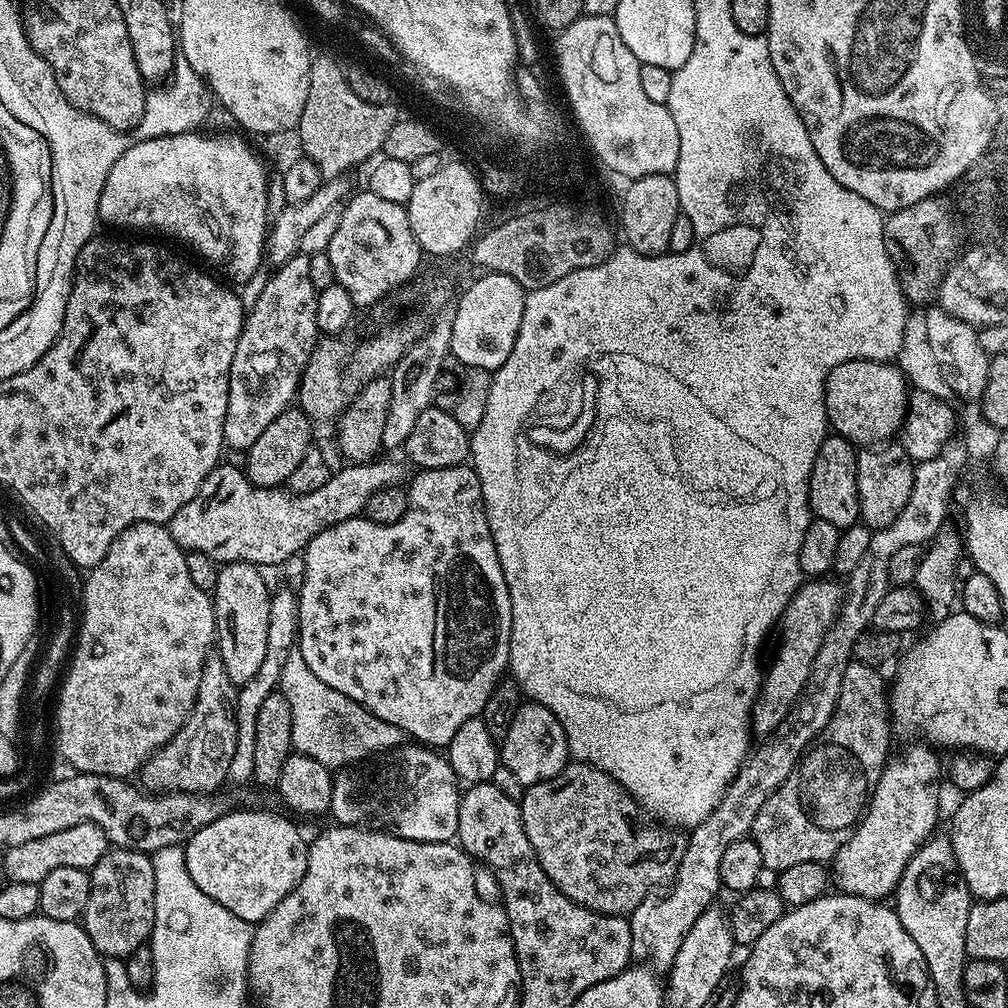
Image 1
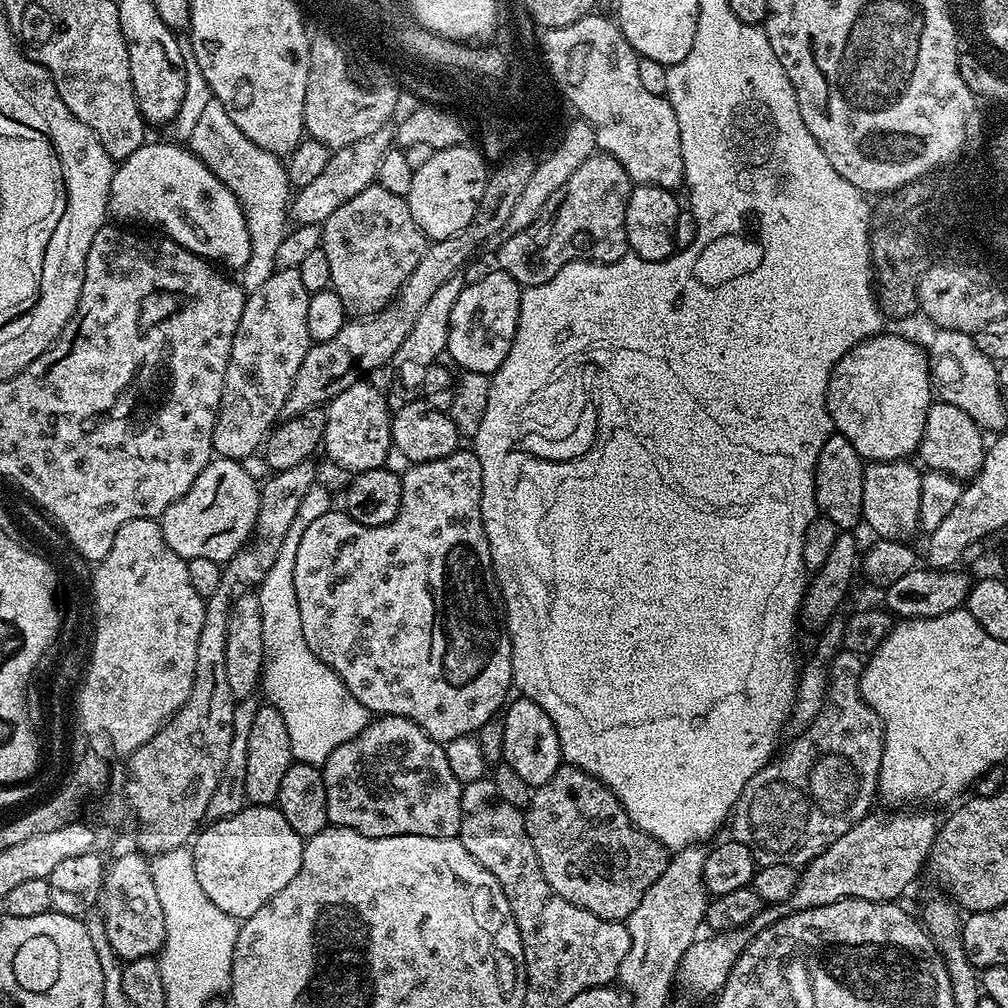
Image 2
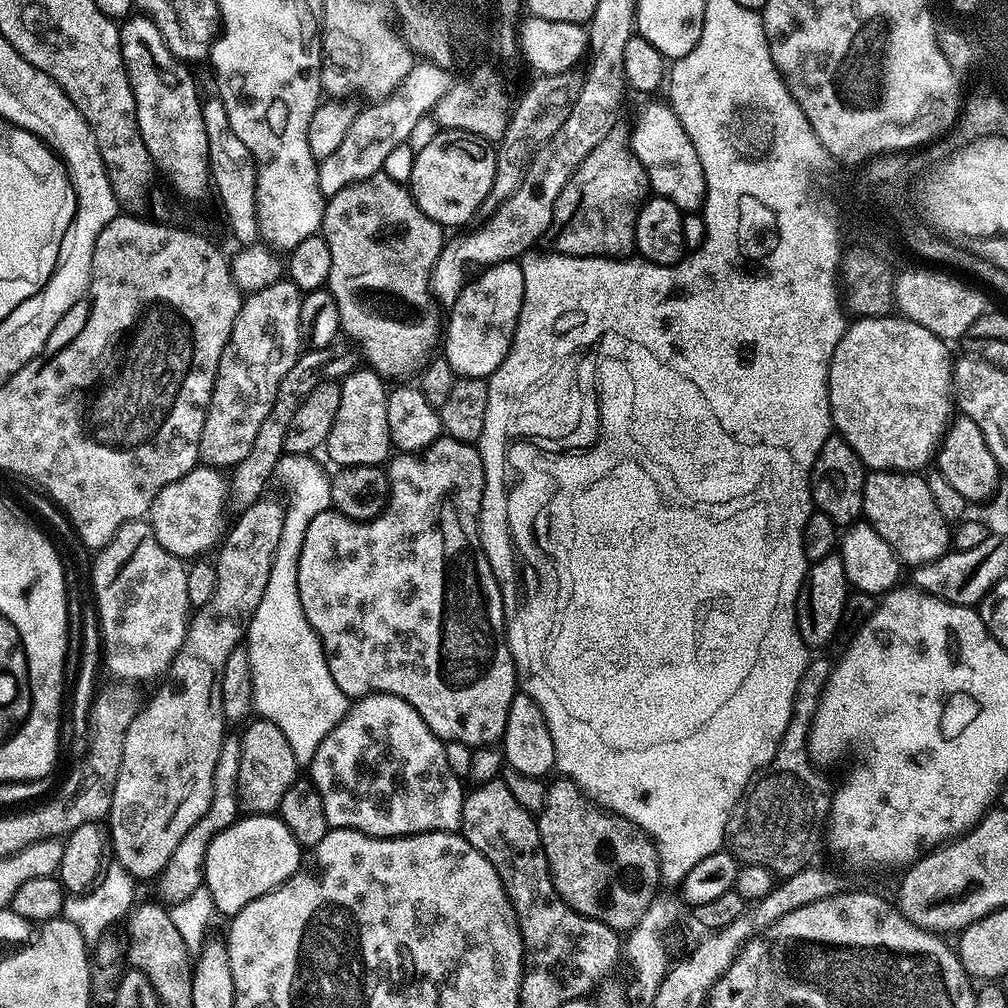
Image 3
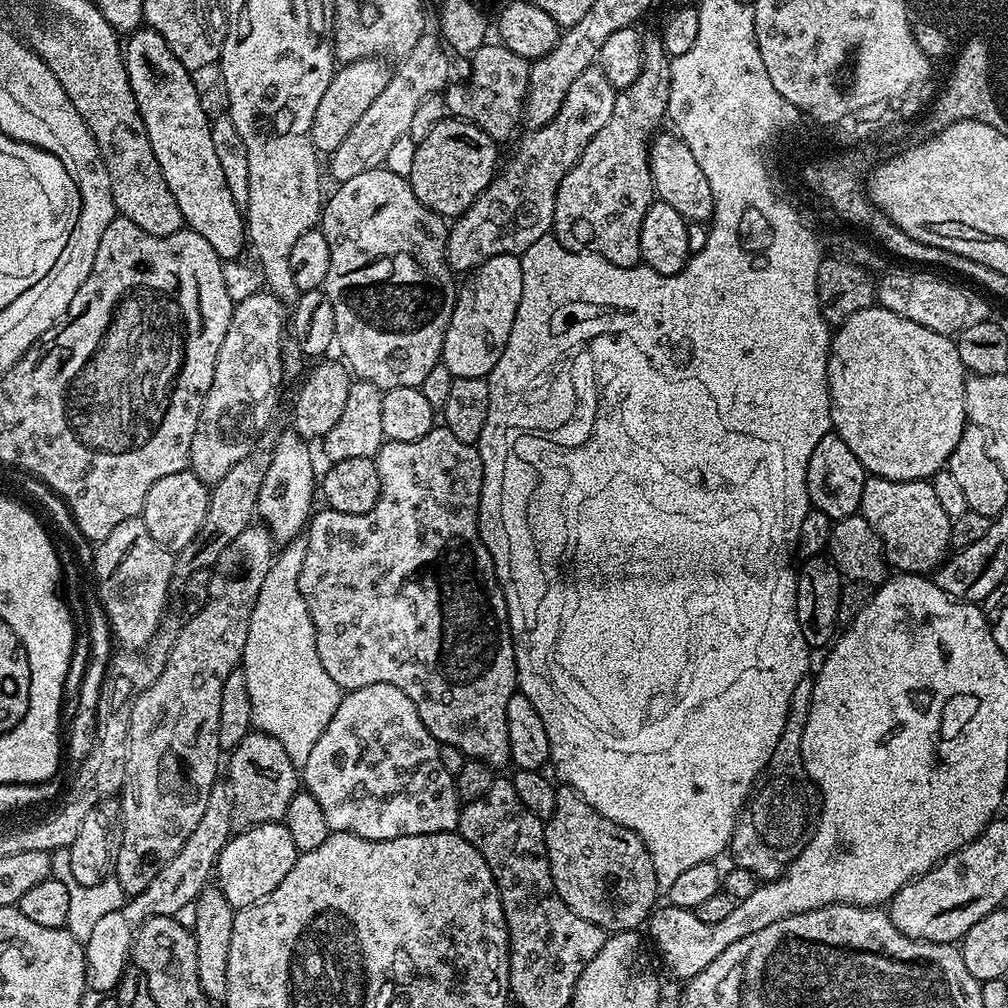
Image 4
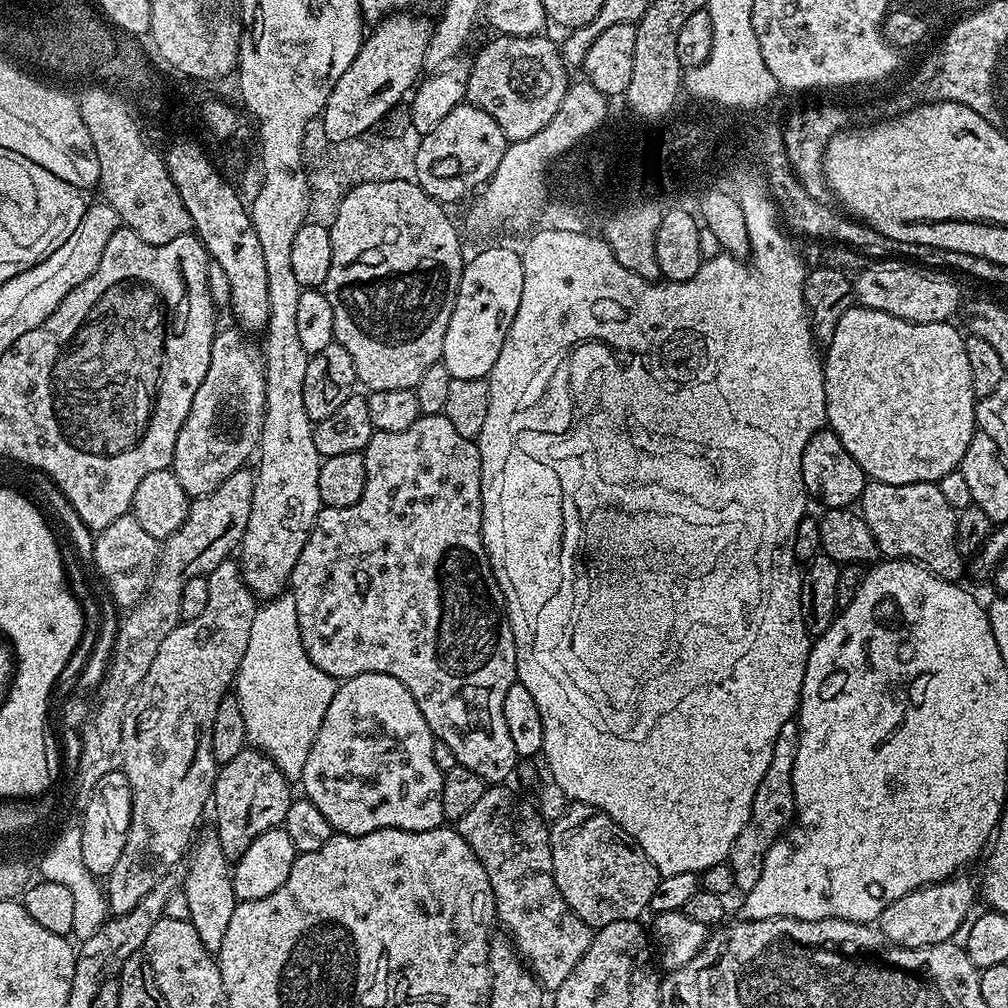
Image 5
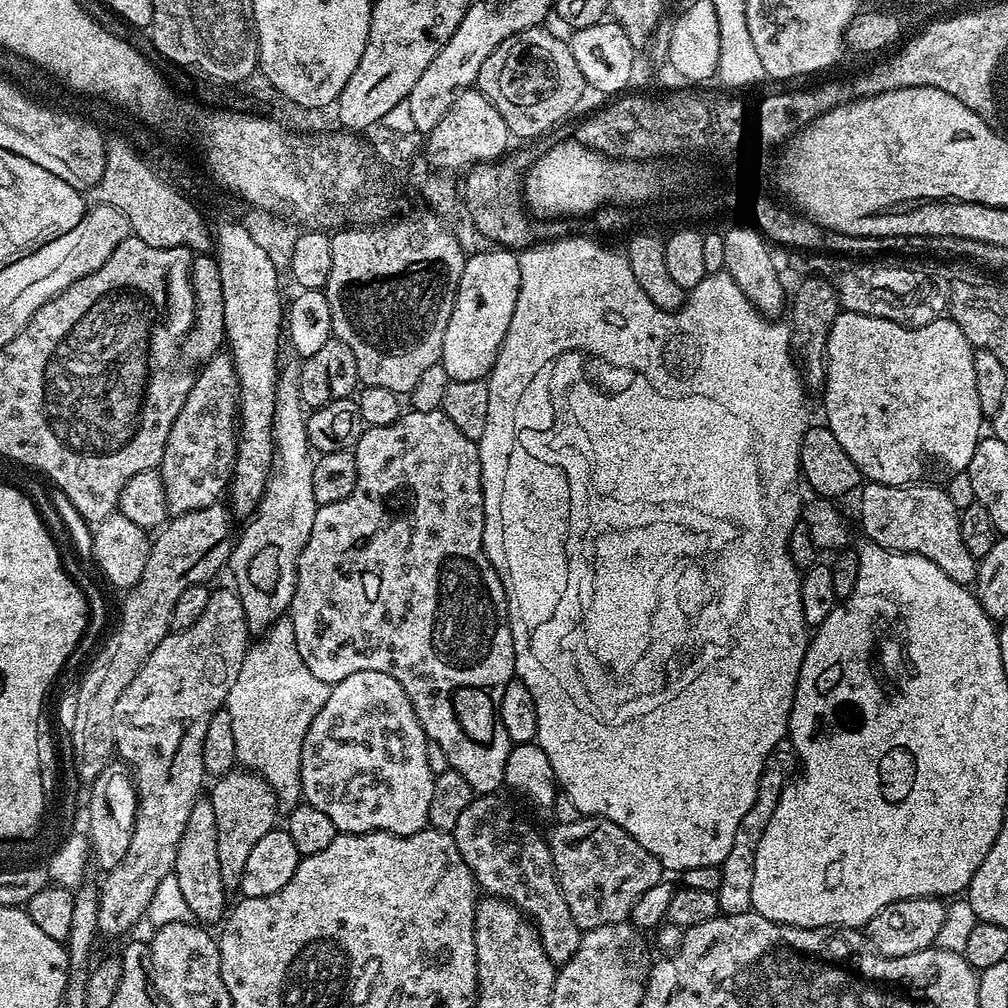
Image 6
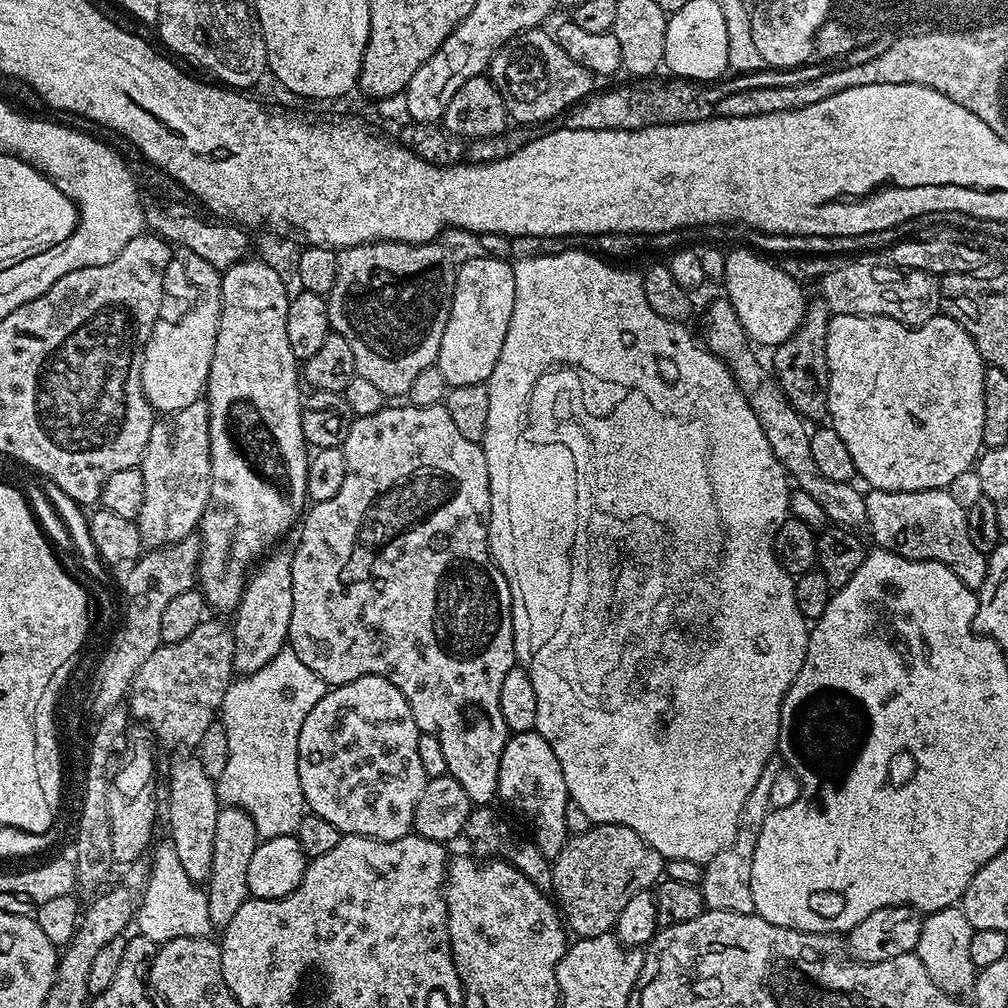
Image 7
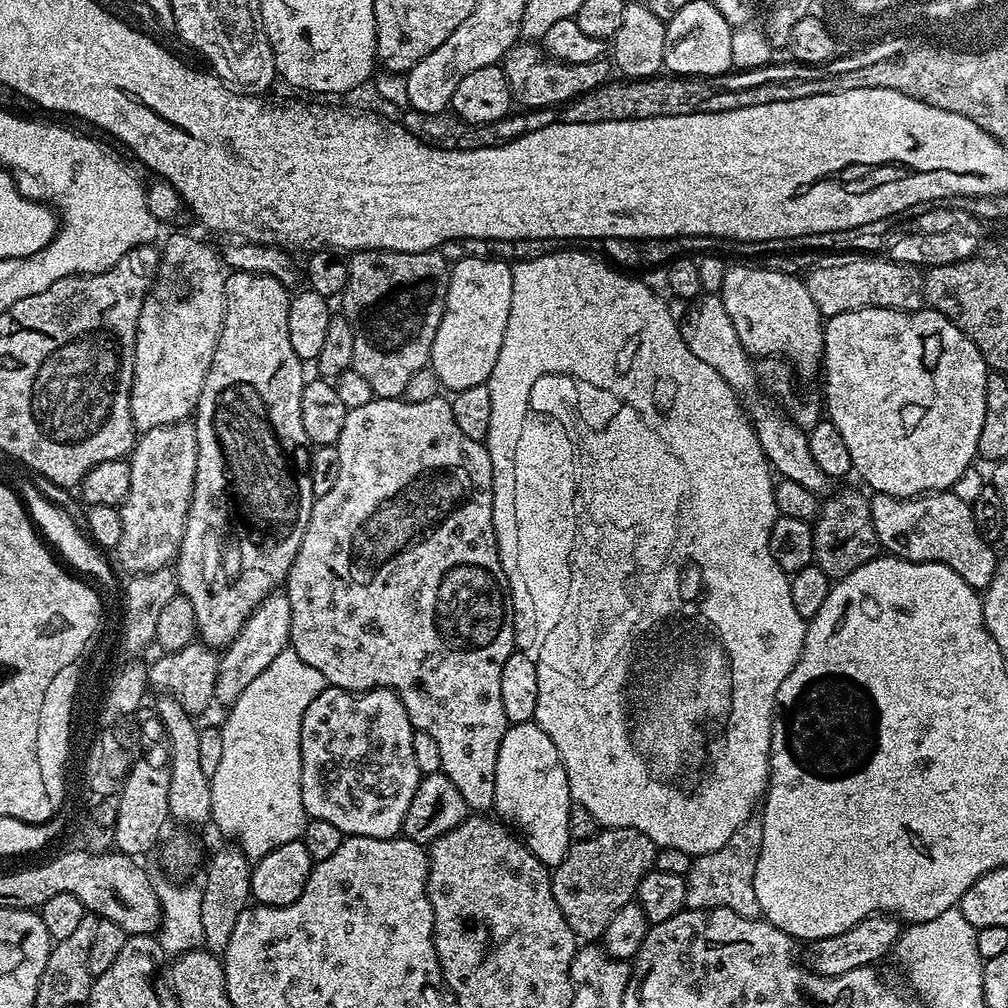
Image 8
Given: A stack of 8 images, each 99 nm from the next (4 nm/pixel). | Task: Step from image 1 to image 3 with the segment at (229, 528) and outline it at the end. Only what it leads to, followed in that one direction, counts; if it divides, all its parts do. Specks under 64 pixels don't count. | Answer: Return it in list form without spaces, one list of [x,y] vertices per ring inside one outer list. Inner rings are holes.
[[[211,466],[191,468],[185,476],[178,478],[178,482],[172,482],[170,486],[161,490],[158,498],[154,498],[150,523],[158,542],[162,542],[162,546],[166,546],[170,554],[181,558],[200,558],[208,554],[208,551],[211,553],[223,541],[230,524],[230,520],[224,517],[224,511],[228,508],[228,500],[230,504],[230,480],[221,469]]]

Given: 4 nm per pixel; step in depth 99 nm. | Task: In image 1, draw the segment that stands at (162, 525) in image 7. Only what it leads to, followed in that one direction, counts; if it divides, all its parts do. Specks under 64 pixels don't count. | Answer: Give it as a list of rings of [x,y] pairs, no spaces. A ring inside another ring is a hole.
[[[303,254],[291,256],[273,272],[276,273],[267,277],[258,302],[246,312],[238,346],[234,350],[234,362],[230,366],[230,390],[224,419],[224,442],[229,449],[246,450],[254,446],[254,442],[258,442],[262,435],[262,430],[266,430],[266,426],[270,426],[270,422],[274,422],[278,414],[288,411],[298,392],[300,374],[318,343],[314,322],[317,290],[314,282],[310,282],[308,257]]]

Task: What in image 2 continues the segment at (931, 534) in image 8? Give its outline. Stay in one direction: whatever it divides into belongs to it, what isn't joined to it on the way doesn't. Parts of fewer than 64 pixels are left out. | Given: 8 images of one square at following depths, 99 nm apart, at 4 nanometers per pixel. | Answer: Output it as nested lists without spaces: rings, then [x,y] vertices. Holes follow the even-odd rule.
[[[907,459],[878,460],[865,467],[862,478],[862,520],[877,532],[875,535],[879,539],[904,542],[920,528],[918,506],[922,502],[922,472],[919,467],[916,469],[908,463]]]

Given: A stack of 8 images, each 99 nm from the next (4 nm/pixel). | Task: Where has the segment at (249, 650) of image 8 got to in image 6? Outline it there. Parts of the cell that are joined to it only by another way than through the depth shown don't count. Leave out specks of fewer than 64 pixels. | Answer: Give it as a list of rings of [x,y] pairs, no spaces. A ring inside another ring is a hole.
[[[291,350],[285,351],[278,361],[276,401],[272,419],[274,467],[264,487],[262,498],[256,504],[254,515],[245,523],[249,524],[241,532],[239,529],[238,535],[235,537],[232,554],[228,557],[227,562],[227,567],[232,568],[233,582],[231,581],[231,583],[242,602],[248,631],[252,634],[262,634],[273,622],[281,619],[291,609],[298,558],[302,554],[302,546],[306,546],[306,538],[310,538],[310,526],[314,526],[314,514],[318,507],[314,498],[314,478],[312,477],[314,456],[310,451],[306,434],[306,409],[300,397],[301,363],[301,357]]]

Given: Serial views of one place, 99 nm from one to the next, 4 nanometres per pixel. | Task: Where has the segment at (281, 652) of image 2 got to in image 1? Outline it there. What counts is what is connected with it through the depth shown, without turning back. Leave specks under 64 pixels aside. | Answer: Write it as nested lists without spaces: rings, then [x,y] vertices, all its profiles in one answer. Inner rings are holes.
[[[294,650],[290,654],[280,675],[278,690],[286,702],[290,702],[293,749],[301,756],[322,762],[322,766],[330,770],[339,770],[373,754],[391,752],[405,743],[406,737],[401,728],[382,722],[382,718],[370,714],[361,704],[346,698],[346,694],[338,694],[334,686],[326,686],[326,682],[315,677],[299,651]]]

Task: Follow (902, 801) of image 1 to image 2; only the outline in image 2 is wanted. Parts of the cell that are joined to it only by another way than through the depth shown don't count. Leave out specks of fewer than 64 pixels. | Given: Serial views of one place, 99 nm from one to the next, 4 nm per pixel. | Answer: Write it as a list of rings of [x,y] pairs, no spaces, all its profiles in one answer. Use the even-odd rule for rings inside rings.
[[[892,810],[888,812],[873,811],[863,816],[855,826],[846,830],[822,854],[815,856],[810,863],[803,865],[800,880],[796,884],[794,894],[787,904],[769,904],[764,911],[752,919],[750,928],[753,933],[768,928],[784,916],[792,912],[801,912],[807,908],[826,906],[839,900],[878,900],[881,902],[896,902],[900,895],[916,880],[916,875],[925,871],[928,856],[932,853],[938,820],[931,816],[928,810]]]

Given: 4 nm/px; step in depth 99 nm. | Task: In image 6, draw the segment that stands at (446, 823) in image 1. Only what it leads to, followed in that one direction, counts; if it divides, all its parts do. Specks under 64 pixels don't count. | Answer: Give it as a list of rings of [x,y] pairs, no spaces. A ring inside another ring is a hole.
[[[378,670],[350,674],[350,678],[342,678],[342,682],[331,685],[326,706],[318,710],[314,722],[310,722],[310,730],[306,730],[300,763],[303,799],[328,815],[340,834],[393,832],[396,836],[412,836],[423,832],[429,827],[430,798],[434,798],[436,781],[426,762],[429,742],[410,698],[406,698],[406,690],[402,690],[390,674]]]

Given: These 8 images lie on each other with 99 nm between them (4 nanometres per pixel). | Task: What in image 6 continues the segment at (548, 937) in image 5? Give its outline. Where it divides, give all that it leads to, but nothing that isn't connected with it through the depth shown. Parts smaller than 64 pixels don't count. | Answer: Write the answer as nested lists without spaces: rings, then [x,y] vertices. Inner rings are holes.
[[[480,794],[462,810],[458,818],[458,826],[454,826],[452,837],[458,846],[458,854],[470,866],[477,885],[485,888],[488,896],[498,896],[501,900],[509,900],[515,908],[519,908],[536,928],[546,954],[552,963],[561,966],[578,950],[582,930],[578,922],[574,922],[574,914],[570,914],[570,906],[566,906],[566,898],[560,889],[556,877],[556,867],[552,857],[549,841],[540,837],[540,832],[524,816],[519,816],[500,794]]]

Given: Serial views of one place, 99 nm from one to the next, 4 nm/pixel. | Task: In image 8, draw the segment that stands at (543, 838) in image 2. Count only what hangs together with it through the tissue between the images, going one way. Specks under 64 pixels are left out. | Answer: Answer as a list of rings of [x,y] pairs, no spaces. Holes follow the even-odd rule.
[[[604,828],[603,830],[597,831],[595,836],[569,843],[566,858],[562,858],[562,862],[551,873],[551,878],[552,889],[554,890],[554,902],[558,902],[558,910],[562,910],[562,914],[566,918],[570,930],[577,938],[584,942],[596,942],[603,937],[606,926],[610,926],[610,918],[614,918],[614,914],[618,914],[618,910],[622,910],[622,906],[633,903],[638,882],[647,872],[653,871],[657,851],[656,844],[650,838],[646,838],[646,834],[642,834],[633,828]]]

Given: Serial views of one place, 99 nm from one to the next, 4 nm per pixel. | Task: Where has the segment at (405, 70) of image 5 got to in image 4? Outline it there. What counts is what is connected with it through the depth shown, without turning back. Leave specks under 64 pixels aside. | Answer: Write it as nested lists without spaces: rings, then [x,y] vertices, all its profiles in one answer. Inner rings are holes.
[[[380,58],[358,60],[352,63],[345,63],[332,77],[330,86],[326,86],[326,94],[322,94],[322,102],[314,110],[314,122],[312,123],[312,145],[317,153],[330,154],[350,134],[354,122],[366,114],[367,108],[386,90],[390,68],[387,68],[385,61]]]

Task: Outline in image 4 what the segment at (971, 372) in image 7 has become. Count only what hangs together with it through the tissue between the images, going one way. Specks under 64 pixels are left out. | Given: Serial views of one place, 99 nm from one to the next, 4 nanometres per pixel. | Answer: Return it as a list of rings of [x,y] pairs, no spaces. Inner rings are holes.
[[[873,306],[866,310],[858,310],[850,318],[846,318],[844,323],[835,329],[832,337],[832,346],[828,349],[828,397],[832,400],[832,427],[835,435],[842,438],[842,442],[846,442],[846,446],[850,446],[850,450],[854,450],[854,458],[858,458],[858,462],[862,462],[862,466],[873,476],[881,476],[887,480],[923,480],[931,478],[941,471],[942,462],[947,461],[948,453],[954,450],[956,438],[964,432],[966,427],[966,417],[964,415],[964,381],[966,379],[966,369],[964,363],[956,356],[956,341],[952,338],[941,338],[937,332],[929,332],[922,326],[910,324],[906,318],[901,316],[893,316],[890,310],[879,306]]]

